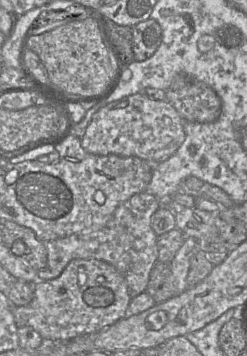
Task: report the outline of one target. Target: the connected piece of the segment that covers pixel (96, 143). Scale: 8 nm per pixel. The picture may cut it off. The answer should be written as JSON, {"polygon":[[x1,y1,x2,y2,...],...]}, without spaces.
{"polygon":[[138,92,110,102,91,118,83,133,76,133,85,151,95,155,137,156,157,164,171,156,184,142,183,120,167,100,155,100]]}

